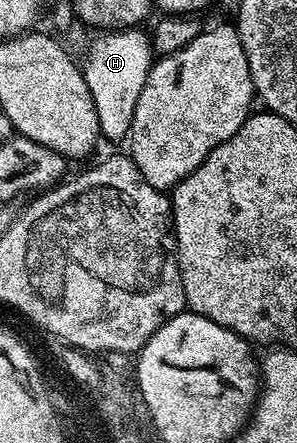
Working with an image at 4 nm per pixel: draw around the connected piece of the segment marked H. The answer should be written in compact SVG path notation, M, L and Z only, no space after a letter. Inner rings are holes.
M116 29L96 36L87 47L87 56L81 59L85 85L93 95L100 136L104 140L126 140L131 134L133 109L137 109L137 97L141 97L145 77L151 71L151 41L148 32L143 29Z

